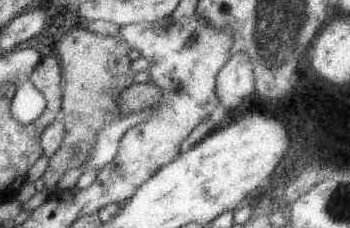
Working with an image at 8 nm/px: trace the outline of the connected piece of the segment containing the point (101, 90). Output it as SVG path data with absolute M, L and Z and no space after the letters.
M77 26L69 34L63 34L55 44L51 45L48 52L59 58L65 89L63 90L61 119L63 120L64 138L61 148L50 157L49 166L45 174L44 189L55 189L57 183L67 170L78 168L89 156L91 141L95 132L115 120L124 118L119 112L119 94L132 86L136 72L131 70L131 61L128 60L129 48L117 36L107 36L89 31Z

